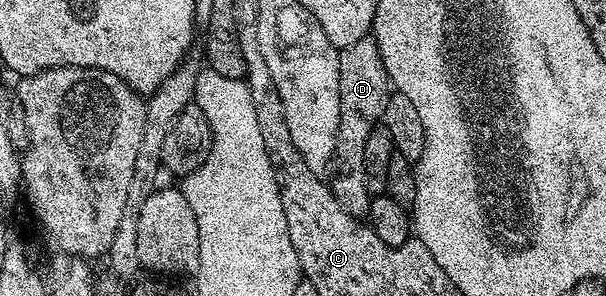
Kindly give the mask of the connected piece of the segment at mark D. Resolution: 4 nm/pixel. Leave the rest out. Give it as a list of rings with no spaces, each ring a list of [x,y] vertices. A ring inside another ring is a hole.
[[[372,37],[356,41],[356,45],[351,47],[341,48],[338,52],[338,60],[340,61],[340,129],[334,150],[333,166],[336,170],[329,176],[328,182],[336,201],[340,201],[342,208],[350,215],[362,217],[369,212],[372,198],[366,188],[364,141],[368,141],[368,133],[372,133],[372,129],[383,122],[386,106],[392,94],[392,84],[386,76],[378,42]]]

